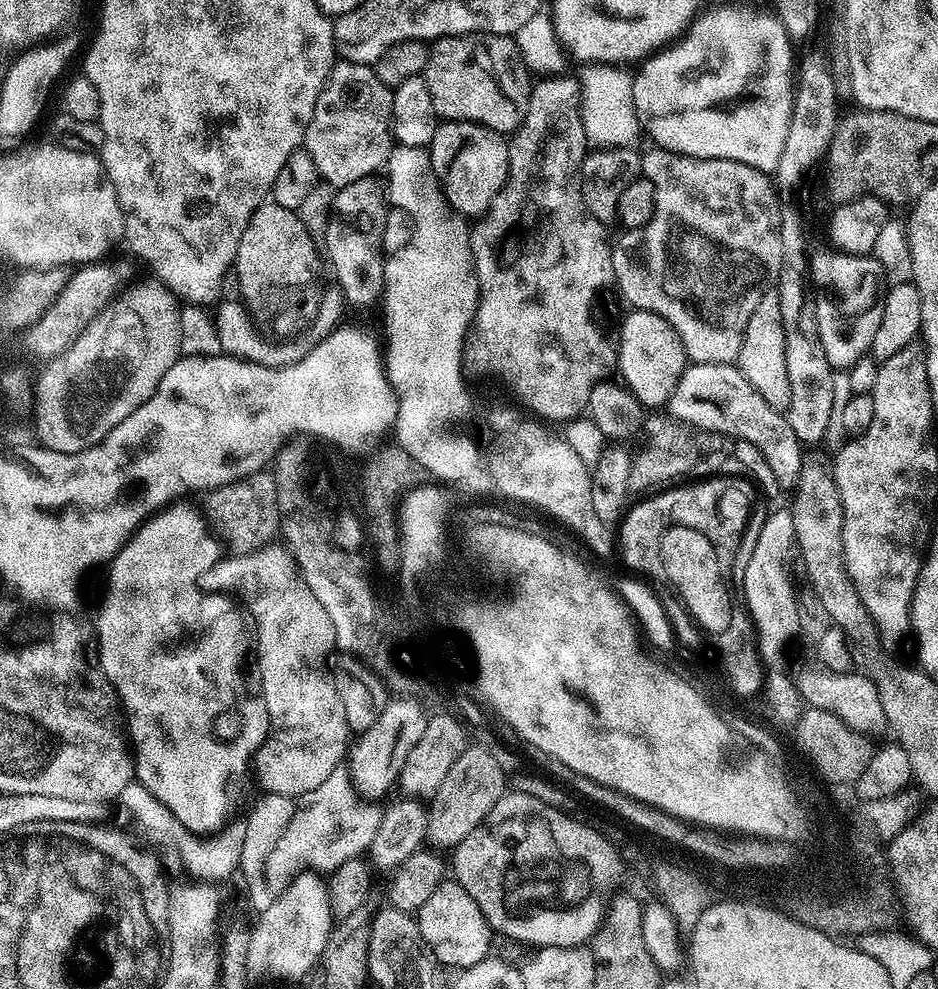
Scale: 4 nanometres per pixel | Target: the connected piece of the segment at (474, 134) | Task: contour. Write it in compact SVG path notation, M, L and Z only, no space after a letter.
M445 120L437 123L430 145L432 174L440 184L453 213L480 218L508 181L510 154L505 133L474 122Z

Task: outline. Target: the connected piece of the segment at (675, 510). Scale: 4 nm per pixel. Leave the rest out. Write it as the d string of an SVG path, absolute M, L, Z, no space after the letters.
M719 474L697 479L694 483L681 483L680 489L672 492L670 521L690 530L698 530L714 546L714 555L718 557L718 568L728 567L732 553L736 550L739 538L749 531L748 515L752 512L752 492L754 488L747 479Z

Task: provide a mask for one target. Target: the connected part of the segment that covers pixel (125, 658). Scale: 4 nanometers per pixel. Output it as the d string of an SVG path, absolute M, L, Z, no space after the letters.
M173 502L163 510L156 512L155 514L149 516L143 524L140 525L139 528L133 532L132 537L120 547L120 553L113 558L112 561L107 565L106 571L108 571L108 585L104 588L104 601L100 604L100 613L96 616L96 632L94 628L94 640L96 636L96 644L100 647L100 664L98 663L99 671L103 672L106 679L110 682L110 686L116 692L117 698L120 700L120 706L122 709L123 719L126 721L126 736L130 741L131 751L134 753L134 776L135 779L142 786L146 786L146 790L150 790L150 794L154 796L178 820L178 822L182 822L182 826L186 826L186 830L195 833L195 834L203 834L202 832L208 832L207 834L216 834L220 832L222 828L226 824L229 823L230 817L228 815L232 812L232 799L235 798L236 795L240 792L240 783L244 780L244 775L249 775L250 765L253 763L256 752L259 751L261 746L264 744L264 739L268 736L268 718L269 714L266 710L266 702L264 701L264 693L260 691L259 683L254 682L253 677L252 680L248 677L248 672L244 669L244 659L247 656L250 656L250 653L254 648L254 636L250 631L249 621L246 619L245 613L241 611L239 612L236 609L237 601L233 599L231 595L221 594L219 592L205 592L203 588L200 586L200 579L204 577L204 575L211 570L214 565L219 563L222 559L222 553L220 553L220 544L215 540L214 537L208 533L208 524L206 521L200 517L200 512L196 508L191 508L188 504L182 504L186 502Z

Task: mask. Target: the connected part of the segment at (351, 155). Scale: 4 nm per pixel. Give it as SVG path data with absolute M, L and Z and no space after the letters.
M340 60L333 64L322 94L318 94L314 118L310 118L310 126L303 142L303 147L314 158L314 166L320 172L321 181L329 180L332 186L344 188L350 182L358 182L358 178L372 176L379 168L381 171L385 167L390 151L392 93L393 89L387 88L376 76L375 67L349 60Z

